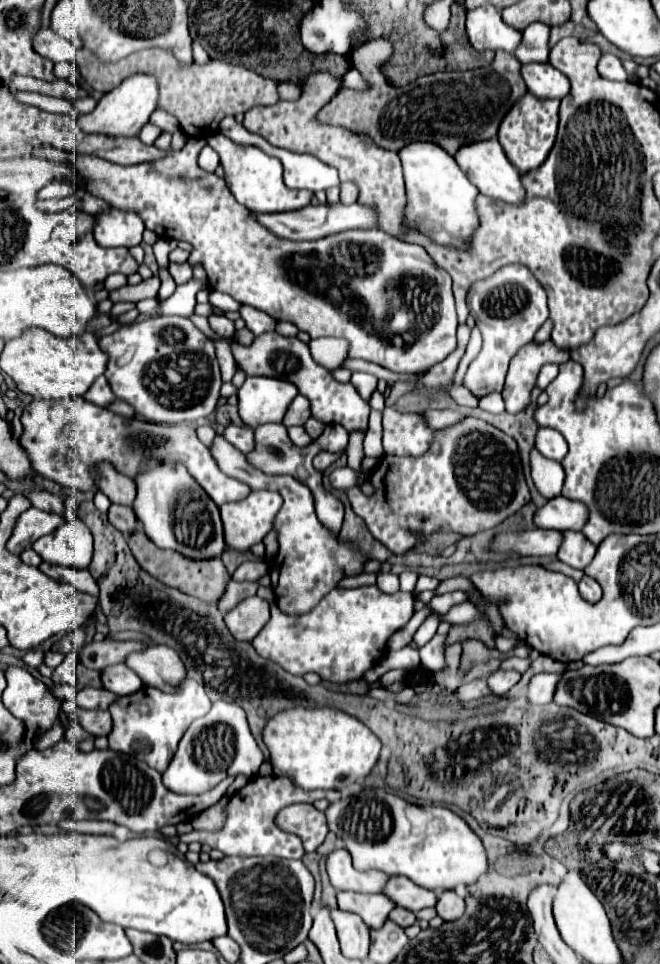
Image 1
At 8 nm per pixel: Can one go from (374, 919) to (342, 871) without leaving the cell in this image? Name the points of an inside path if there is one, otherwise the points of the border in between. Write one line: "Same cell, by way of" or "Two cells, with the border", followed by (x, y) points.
Two cells, with the border (337, 891), (355, 891), (358, 893), (367, 894), (383, 893)

